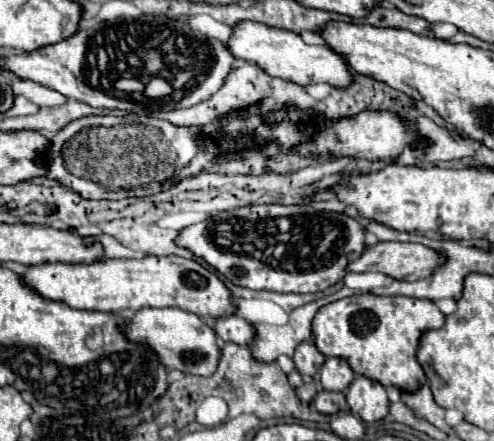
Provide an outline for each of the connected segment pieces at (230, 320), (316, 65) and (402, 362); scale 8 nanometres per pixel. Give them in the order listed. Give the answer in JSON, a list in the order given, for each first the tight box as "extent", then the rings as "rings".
[{"extent":[214,315,254,345],"rings":[[[226,315],[226,317],[218,317],[214,321],[214,333],[222,341],[232,341],[232,343],[238,343],[238,345],[248,345],[252,341],[254,329],[242,317]]]},{"extent":[226,21,350,87],"rings":[[[242,21],[232,27],[232,35],[226,41],[226,47],[244,61],[258,65],[272,77],[292,81],[296,85],[310,83],[330,83],[334,87],[346,87],[350,83],[350,71],[344,59],[326,45],[306,45],[298,33],[284,29],[270,29],[268,25],[258,25],[254,21]]]},{"extent":[312,293,446,393],"rings":[[[360,293],[320,307],[312,321],[312,335],[314,345],[322,355],[342,357],[356,375],[364,375],[384,387],[394,385],[410,393],[426,383],[424,371],[416,361],[418,339],[426,329],[442,327],[444,319],[446,317],[440,317],[438,307],[426,299]]]}]

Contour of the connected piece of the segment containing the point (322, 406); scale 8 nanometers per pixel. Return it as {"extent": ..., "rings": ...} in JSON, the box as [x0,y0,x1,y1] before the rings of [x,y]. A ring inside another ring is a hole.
{"extent":[314,391,346,415],"rings":[[[320,391],[314,399],[314,407],[318,413],[324,415],[334,415],[340,411],[346,411],[346,397],[344,393],[334,393],[334,391]]]}

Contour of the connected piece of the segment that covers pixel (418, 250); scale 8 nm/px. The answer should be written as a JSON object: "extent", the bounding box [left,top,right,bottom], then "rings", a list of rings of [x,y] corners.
{"extent":[346,243,442,281],"rings":[[[376,243],[368,247],[346,269],[364,273],[384,273],[392,279],[416,281],[428,277],[442,263],[442,255],[418,243]]]}

